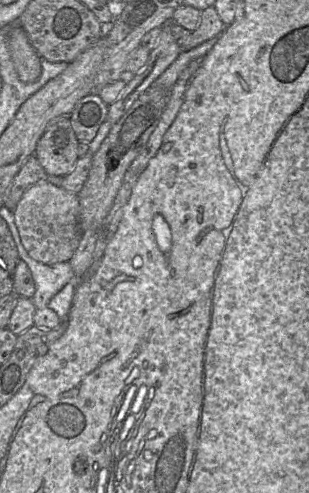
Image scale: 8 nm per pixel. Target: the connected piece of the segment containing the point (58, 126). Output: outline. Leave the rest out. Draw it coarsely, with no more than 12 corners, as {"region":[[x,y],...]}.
{"region":[[70,115],[53,119],[34,155],[48,176],[66,176],[77,160]]}

